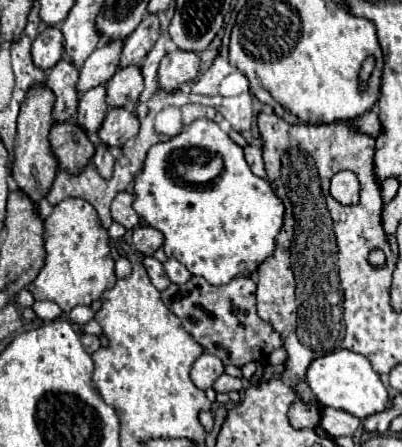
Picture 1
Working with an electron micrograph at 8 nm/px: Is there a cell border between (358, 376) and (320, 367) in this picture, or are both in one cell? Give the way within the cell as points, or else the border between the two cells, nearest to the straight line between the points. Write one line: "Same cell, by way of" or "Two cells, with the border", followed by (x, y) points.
Same cell, by way of (336, 374)

